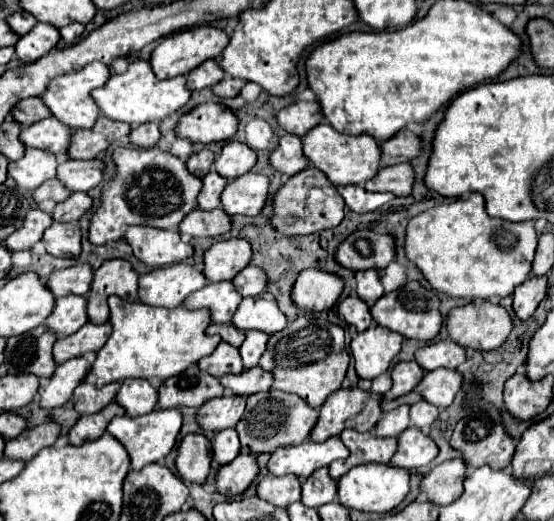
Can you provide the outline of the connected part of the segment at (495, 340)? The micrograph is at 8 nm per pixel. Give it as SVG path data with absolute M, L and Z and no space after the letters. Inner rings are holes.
M491 300L469 302L461 308L453 308L447 316L449 336L473 350L499 348L513 330L513 318L509 312Z

